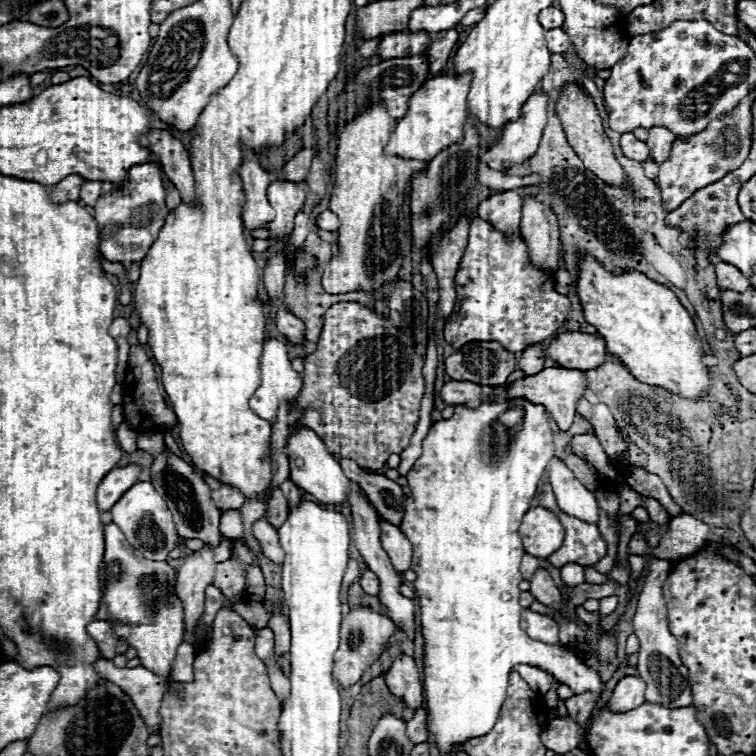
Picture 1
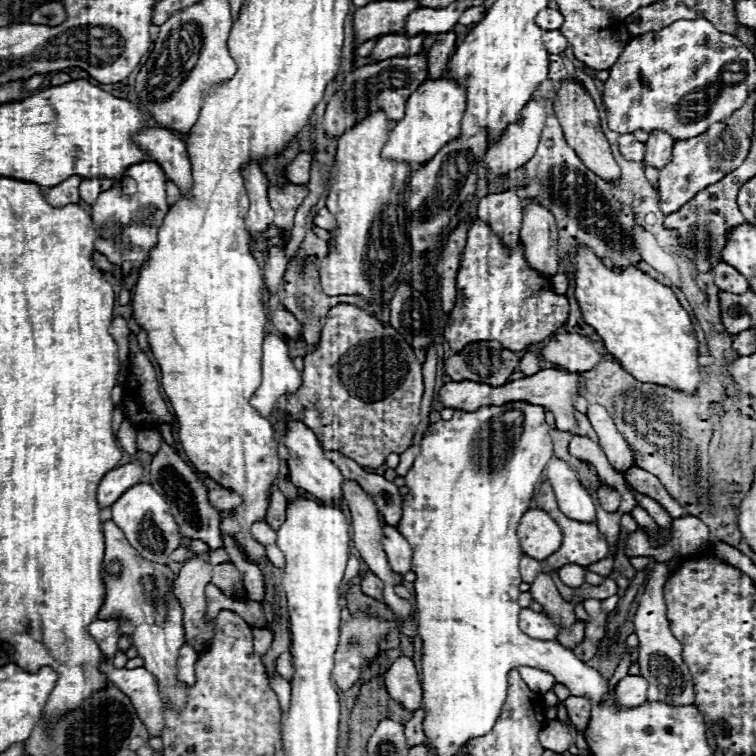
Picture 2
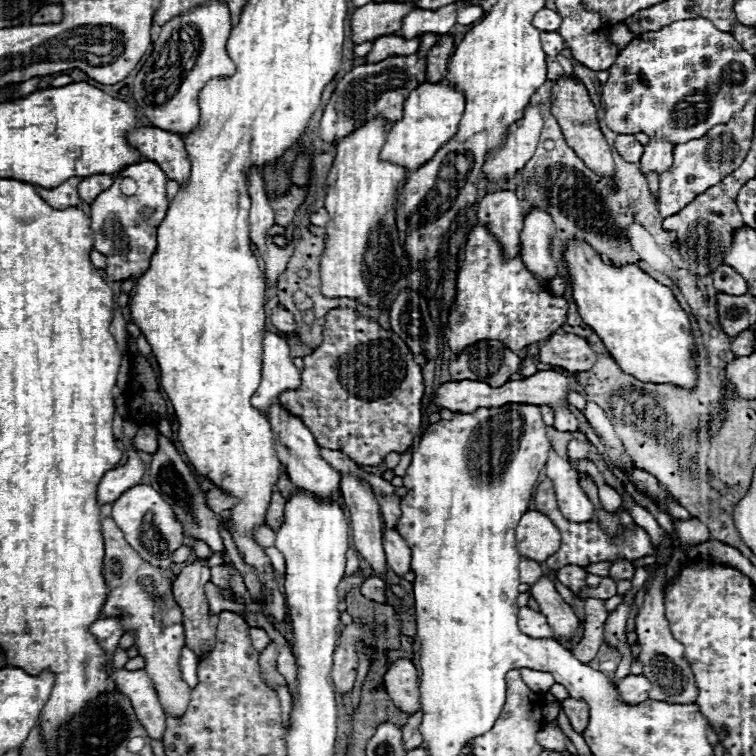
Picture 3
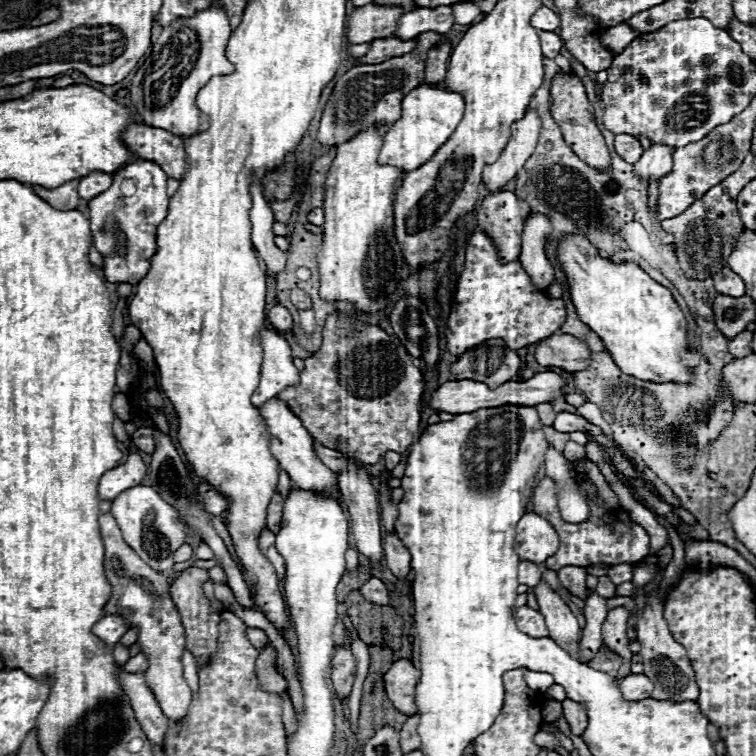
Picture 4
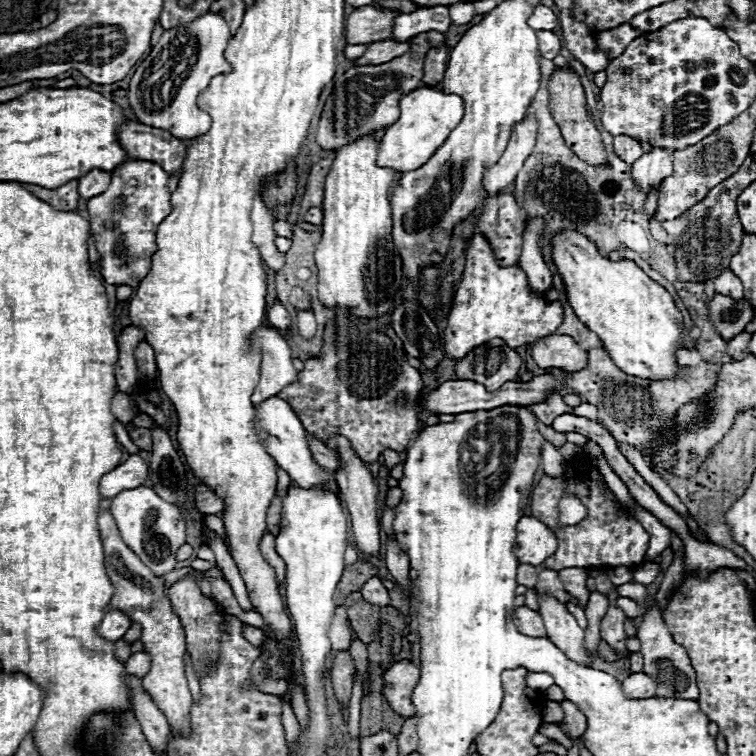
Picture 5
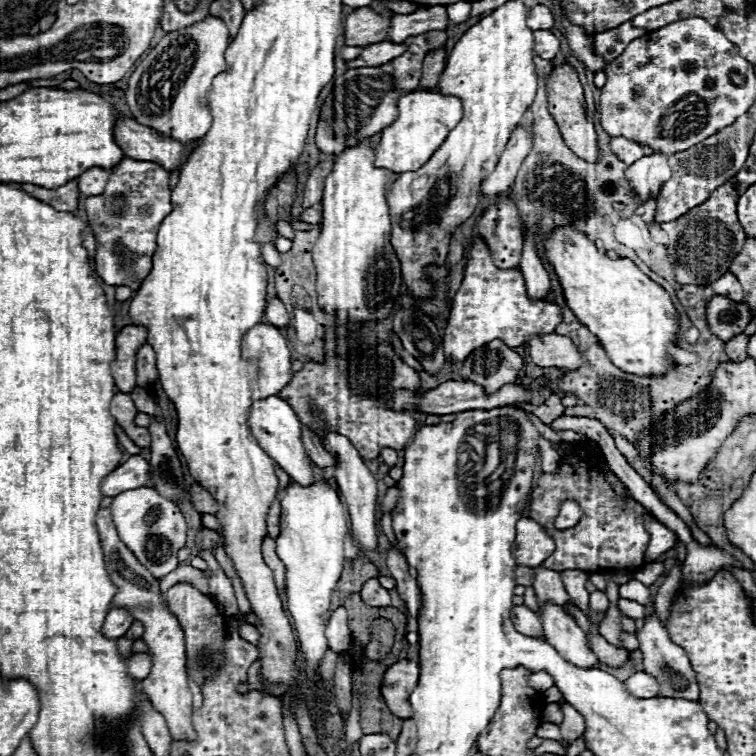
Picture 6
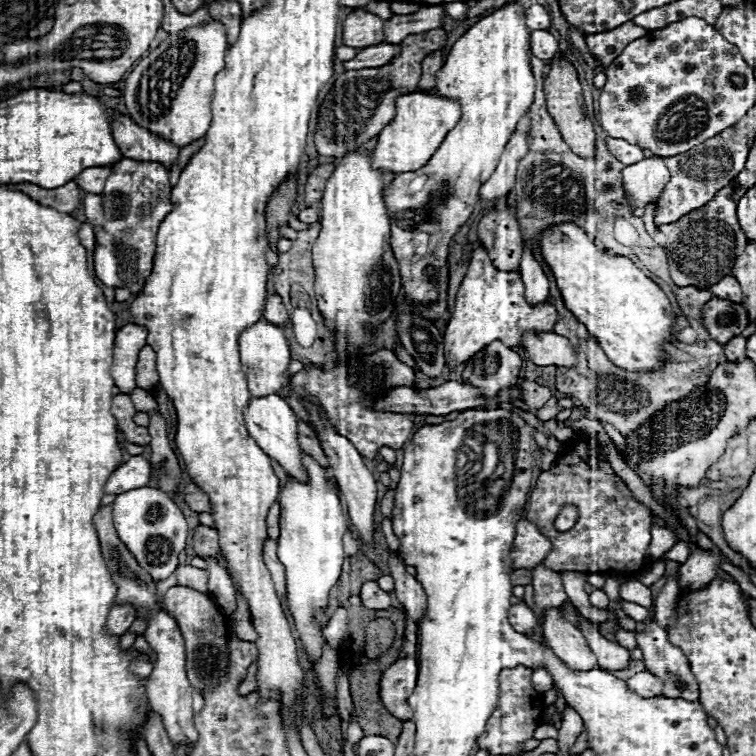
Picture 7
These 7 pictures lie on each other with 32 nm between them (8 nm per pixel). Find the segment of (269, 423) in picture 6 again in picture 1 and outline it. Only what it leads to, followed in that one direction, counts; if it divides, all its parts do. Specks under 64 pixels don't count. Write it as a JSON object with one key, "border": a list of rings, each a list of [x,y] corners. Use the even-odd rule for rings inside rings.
{"border":[[[300,428],[296,434],[292,434],[286,444],[286,454],[290,458],[290,480],[298,488],[310,492],[316,500],[332,506],[340,506],[348,500],[348,492],[354,482],[344,474],[338,460],[334,460],[326,444],[312,430]]]}

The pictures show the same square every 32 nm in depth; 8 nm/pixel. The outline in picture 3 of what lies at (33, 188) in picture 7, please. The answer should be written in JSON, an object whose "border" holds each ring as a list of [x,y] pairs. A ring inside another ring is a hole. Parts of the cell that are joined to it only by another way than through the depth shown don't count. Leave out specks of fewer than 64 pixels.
{"border":[[[70,178],[64,184],[56,186],[56,188],[38,188],[38,192],[42,194],[42,198],[54,206],[54,208],[66,208],[66,206],[78,206],[80,204],[80,196],[78,196],[78,184],[80,178]]]}

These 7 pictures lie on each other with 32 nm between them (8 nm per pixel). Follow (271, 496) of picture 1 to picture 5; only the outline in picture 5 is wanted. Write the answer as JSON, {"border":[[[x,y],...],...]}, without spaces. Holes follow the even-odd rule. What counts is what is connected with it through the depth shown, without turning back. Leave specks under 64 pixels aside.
{"border":[[[274,496],[274,500],[272,500],[272,504],[270,504],[270,508],[268,508],[268,518],[266,518],[266,522],[268,522],[268,532],[272,532],[274,536],[278,534],[278,524],[280,524],[280,514],[282,514],[282,498],[280,496]]]}

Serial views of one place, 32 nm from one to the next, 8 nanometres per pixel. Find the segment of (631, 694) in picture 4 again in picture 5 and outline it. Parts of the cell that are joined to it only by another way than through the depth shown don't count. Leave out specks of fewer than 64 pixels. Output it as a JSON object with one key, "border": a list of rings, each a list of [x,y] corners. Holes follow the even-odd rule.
{"border":[[[644,672],[638,674],[630,674],[626,680],[622,680],[622,690],[628,698],[634,700],[642,700],[642,698],[652,698],[656,684],[650,676],[646,676]]]}

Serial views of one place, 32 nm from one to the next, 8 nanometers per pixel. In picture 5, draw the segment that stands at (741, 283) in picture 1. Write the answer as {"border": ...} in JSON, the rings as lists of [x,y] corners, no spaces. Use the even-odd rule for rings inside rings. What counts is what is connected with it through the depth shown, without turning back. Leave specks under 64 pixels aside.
{"border":[[[728,268],[720,276],[714,278],[714,286],[716,286],[718,294],[732,296],[732,298],[742,298],[744,296],[744,286],[742,286],[740,278]]]}

